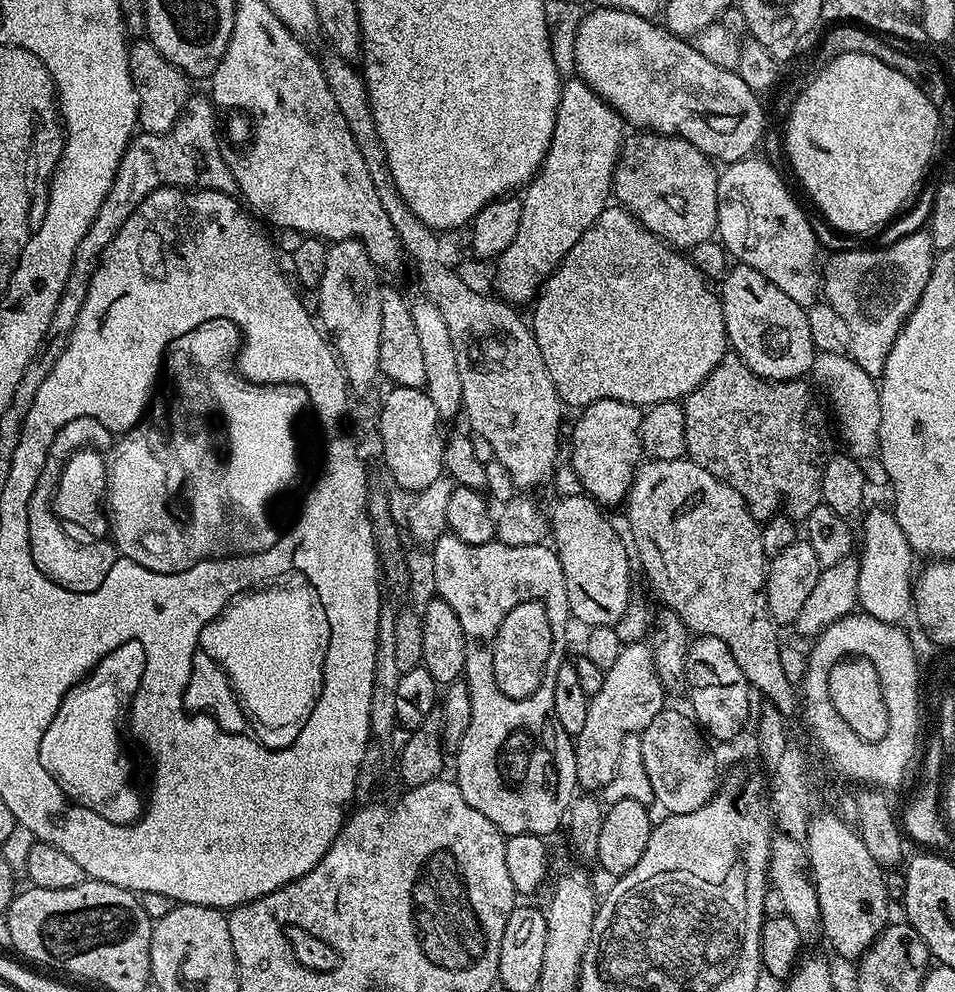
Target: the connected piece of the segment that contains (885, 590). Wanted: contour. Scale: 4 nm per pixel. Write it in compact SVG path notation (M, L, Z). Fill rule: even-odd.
M874 508L867 514L862 534L862 554L859 553L858 559L860 564L857 603L863 613L878 618L879 621L884 621L887 624L903 623L903 619L907 615L910 616L914 608L914 571L912 572L912 564L916 558L893 511Z

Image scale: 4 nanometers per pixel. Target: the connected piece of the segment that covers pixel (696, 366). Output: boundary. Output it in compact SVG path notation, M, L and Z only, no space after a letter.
M622 206L604 208L602 214L598 214L598 218L588 227L586 234L582 234L582 238L578 238L575 246L564 255L564 261L556 267L556 271L545 280L543 288L534 300L536 309L533 310L532 316L530 315L532 333L538 342L538 350L542 350L542 362L546 362L546 370L550 370L550 378L554 382L554 390L558 390L561 405L568 407L569 404L570 407L576 408L575 410L582 410L587 404L599 400L621 400L637 406L661 404L667 400L683 401L685 396L699 388L702 381L724 361L730 348L720 297L717 289L711 288L710 285L712 284L709 278L683 251L673 248L664 240L659 240L654 233L642 227L631 212Z

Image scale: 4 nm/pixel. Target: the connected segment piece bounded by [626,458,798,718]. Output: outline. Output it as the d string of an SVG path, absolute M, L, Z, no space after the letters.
M681 458L679 460L649 459L637 467L636 476L632 479L632 489L628 492L627 508L628 524L626 524L626 528L632 534L634 546L638 546L640 572L642 576L648 579L649 586L656 591L657 598L664 603L663 607L667 611L673 612L674 615L680 616L681 622L684 623L689 633L695 634L696 636L713 636L714 638L719 638L721 642L726 642L726 646L730 646L730 654L734 654L734 662L738 662L738 667L741 668L742 674L748 679L749 685L757 693L760 691L766 698L764 700L769 705L775 707L781 716L791 718L796 712L796 704L798 708L798 688L795 683L787 681L786 675L783 674L782 660L779 658L782 642L776 637L778 625L768 612L768 599L764 593L766 557L762 550L761 525L750 514L750 510L746 506L744 499L730 485L722 482L718 478L714 478L714 474L710 474L710 470L702 470L702 466L698 466L693 460L687 458Z

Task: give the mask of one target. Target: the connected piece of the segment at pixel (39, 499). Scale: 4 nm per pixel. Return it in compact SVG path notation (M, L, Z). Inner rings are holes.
M80 415L71 416L70 419L60 424L56 429L53 440L48 440L48 448L44 448L44 464L40 464L40 473L32 484L32 492L28 492L28 503L22 509L22 530L24 531L24 560L30 562L30 570L36 571L39 580L46 580L46 586L60 586L67 592L73 591L72 580L77 580L78 590L82 594L93 592L97 588L98 576L95 576L87 564L91 562L92 556L84 552L84 548L76 540L64 540L65 529L61 521L50 517L50 501L56 495L56 483L60 480L62 470L68 467L68 459L73 454L84 448L84 442L92 443L94 418L82 418ZM48 540L61 552L48 552Z

